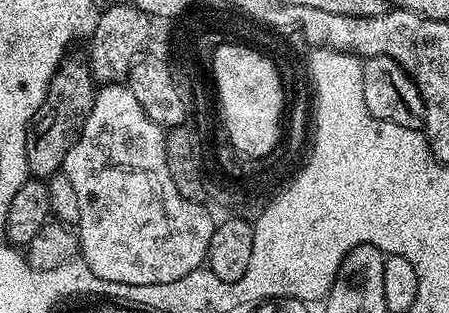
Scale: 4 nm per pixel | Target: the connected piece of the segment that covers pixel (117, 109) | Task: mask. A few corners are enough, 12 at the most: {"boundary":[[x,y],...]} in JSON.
{"boundary":[[96,91],[61,171],[97,278],[177,282],[216,217],[179,193],[164,129]]}

